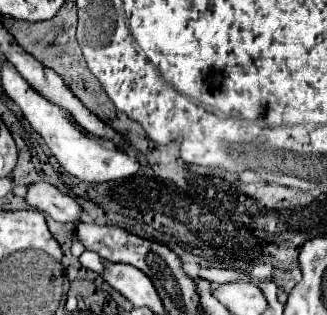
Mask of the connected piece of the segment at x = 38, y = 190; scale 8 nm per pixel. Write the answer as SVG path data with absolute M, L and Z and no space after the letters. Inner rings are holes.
M37 182L27 186L27 202L31 208L49 214L53 220L63 224L81 222L85 210L69 194L63 194L59 188L47 182Z

